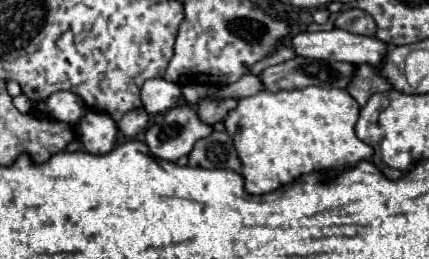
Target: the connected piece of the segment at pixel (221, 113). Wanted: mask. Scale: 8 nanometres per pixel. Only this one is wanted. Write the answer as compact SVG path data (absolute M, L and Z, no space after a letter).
M204 99L204 101L198 105L196 113L198 113L198 117L200 117L202 123L214 125L214 123L222 121L222 119L226 117L226 113L236 107L236 103L238 103L236 99L224 99L224 101L218 101L218 99Z

